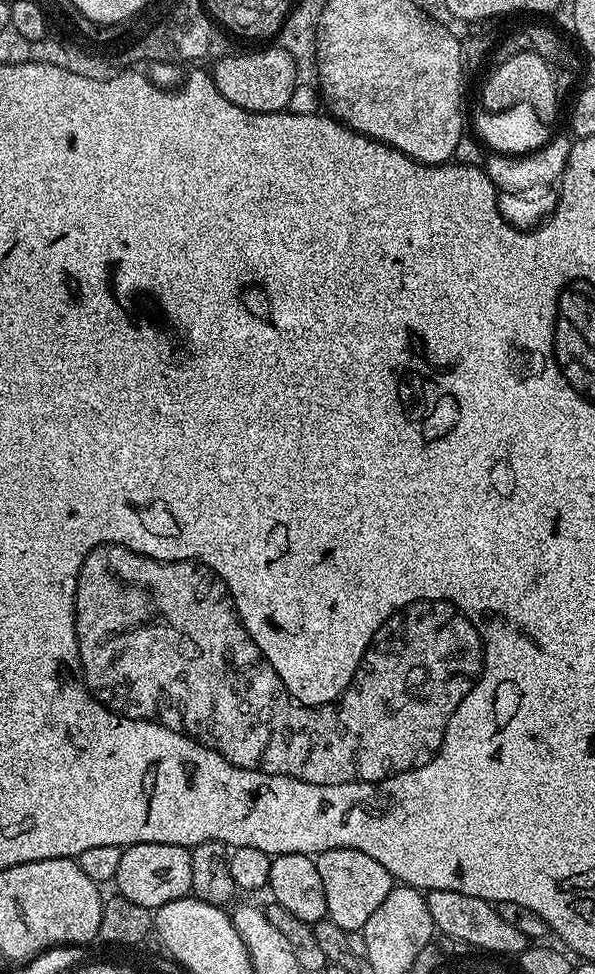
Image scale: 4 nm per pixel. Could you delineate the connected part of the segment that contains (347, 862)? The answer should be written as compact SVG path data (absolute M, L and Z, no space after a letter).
M335 848L319 853L315 857L318 878L322 880L322 894L326 896L327 919L334 921L344 932L363 930L370 914L386 902L386 894L394 887L392 875L386 866L374 862L370 854L362 854L362 850Z

